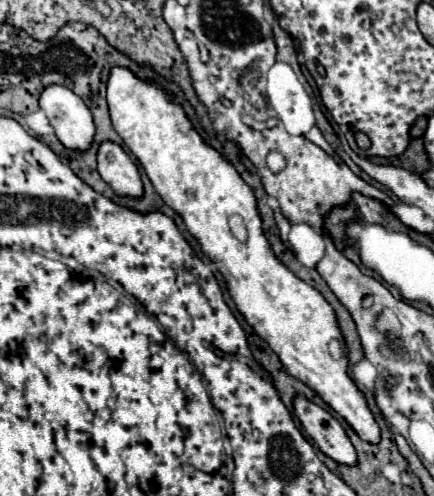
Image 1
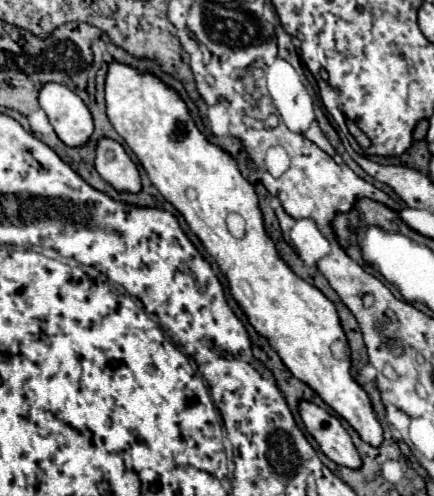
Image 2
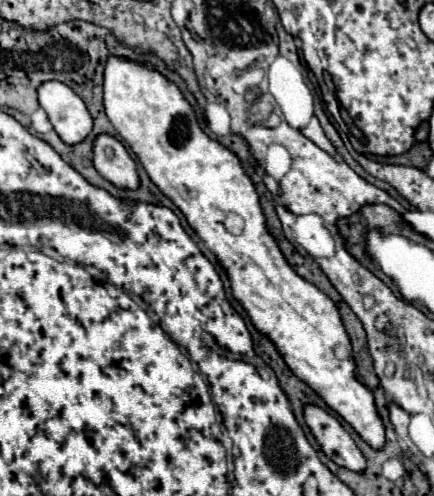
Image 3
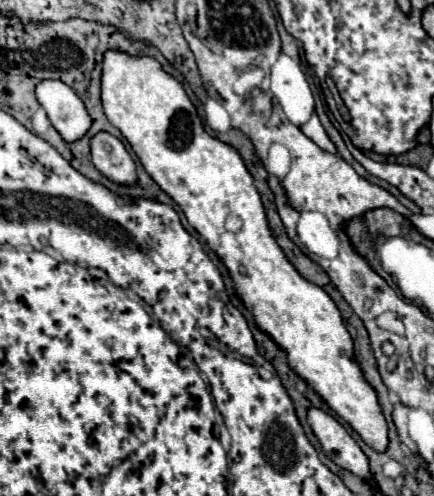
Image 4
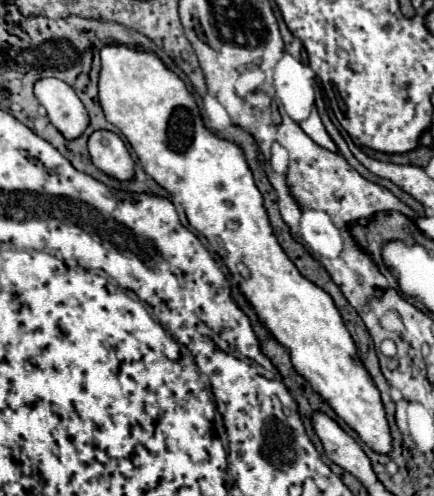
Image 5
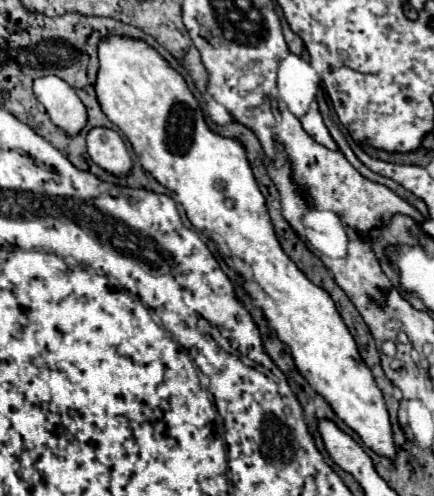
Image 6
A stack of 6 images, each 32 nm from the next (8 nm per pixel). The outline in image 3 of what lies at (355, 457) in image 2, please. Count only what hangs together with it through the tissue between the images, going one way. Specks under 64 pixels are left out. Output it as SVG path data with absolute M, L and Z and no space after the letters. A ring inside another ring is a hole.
M306 404L304 406L304 420L318 440L322 452L336 462L338 466L344 466L354 472L362 472L366 468L366 460L360 454L358 446L350 438L350 434L344 430L344 426L326 410Z

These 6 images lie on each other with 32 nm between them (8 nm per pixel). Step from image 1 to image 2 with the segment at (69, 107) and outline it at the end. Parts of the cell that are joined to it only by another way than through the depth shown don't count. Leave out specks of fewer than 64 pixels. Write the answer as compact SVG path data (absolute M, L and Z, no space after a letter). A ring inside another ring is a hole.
M46 84L40 90L40 108L46 112L58 138L66 146L78 148L90 140L94 132L92 114L80 96L64 84Z

